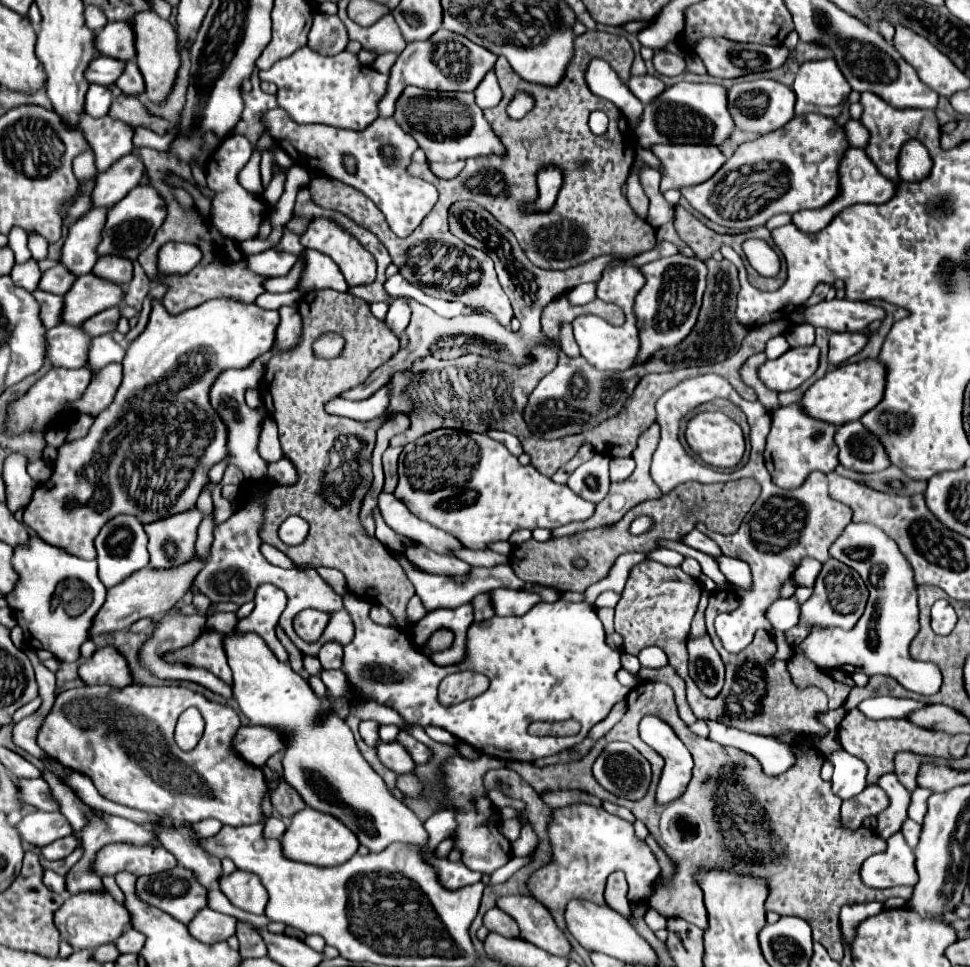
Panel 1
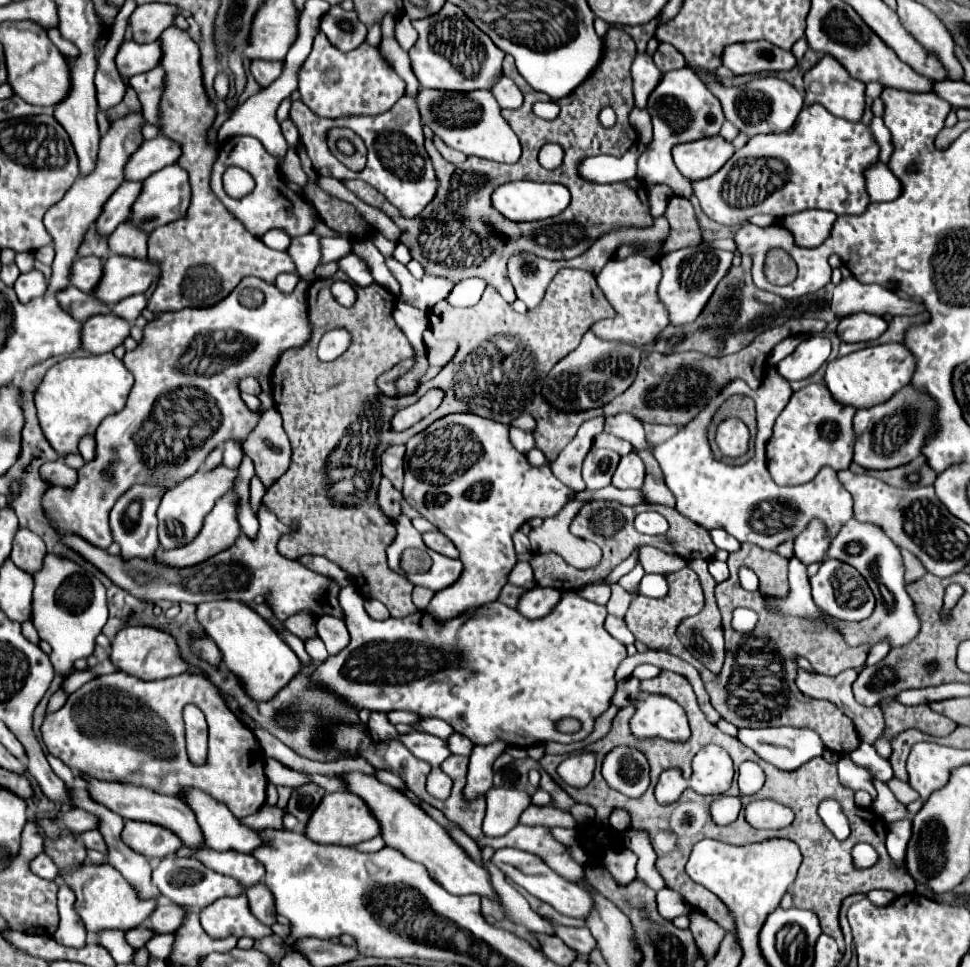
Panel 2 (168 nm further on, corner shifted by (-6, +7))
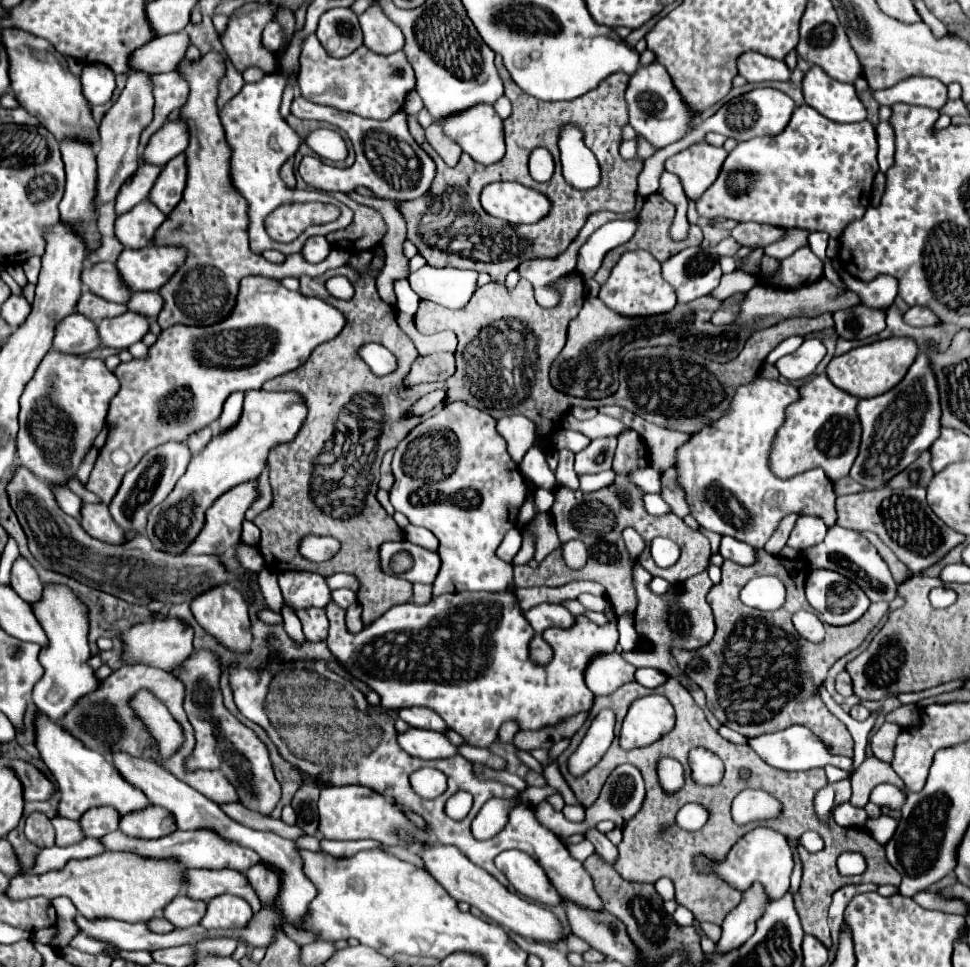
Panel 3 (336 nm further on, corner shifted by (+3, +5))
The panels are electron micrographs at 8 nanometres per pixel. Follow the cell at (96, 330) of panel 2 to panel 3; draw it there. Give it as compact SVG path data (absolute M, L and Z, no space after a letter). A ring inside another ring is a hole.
M128 311L122 317L112 317L110 321L100 321L98 331L104 347L128 349L130 345L142 341L142 337L150 331L148 317Z

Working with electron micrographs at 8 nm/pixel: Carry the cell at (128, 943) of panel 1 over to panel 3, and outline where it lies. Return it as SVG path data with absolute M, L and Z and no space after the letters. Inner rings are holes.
M178 895L178 897L174 897L174 901L170 901L168 907L164 909L164 917L166 917L168 921L174 921L174 925L176 925L178 929L192 927L192 925L198 925L200 919L204 917L206 905L208 905L206 901L196 901L196 899Z

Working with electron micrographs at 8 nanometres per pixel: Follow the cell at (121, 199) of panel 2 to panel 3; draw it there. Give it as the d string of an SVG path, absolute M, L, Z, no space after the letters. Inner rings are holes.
M154 163L140 165L138 171L134 173L134 177L130 177L130 181L126 181L126 185L122 185L122 189L120 189L120 193L116 197L116 213L118 215L126 213L140 201L146 201L160 171L162 171L162 167L154 165Z

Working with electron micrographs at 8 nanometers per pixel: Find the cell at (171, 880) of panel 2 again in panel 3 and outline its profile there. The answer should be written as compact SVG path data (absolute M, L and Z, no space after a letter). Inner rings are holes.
M186 869L186 889L184 895L194 897L194 899L202 899L202 901L210 901L218 895L238 895L244 897L254 913L258 913L260 907L260 899L256 895L256 891L252 889L248 877L240 871L234 869Z

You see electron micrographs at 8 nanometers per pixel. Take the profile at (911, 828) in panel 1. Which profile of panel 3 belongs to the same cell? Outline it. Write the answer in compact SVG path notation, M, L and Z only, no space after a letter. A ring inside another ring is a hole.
M831 765L824 767L827 779L829 783L840 781L843 779L850 779L850 773L848 771L841 770Z

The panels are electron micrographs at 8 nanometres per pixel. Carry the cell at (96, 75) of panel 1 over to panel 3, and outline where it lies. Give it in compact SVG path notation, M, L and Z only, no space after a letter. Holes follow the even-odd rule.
M186 31L156 37L130 57L132 71L134 69L150 69L150 73L174 71L184 59L188 45L190 37Z

